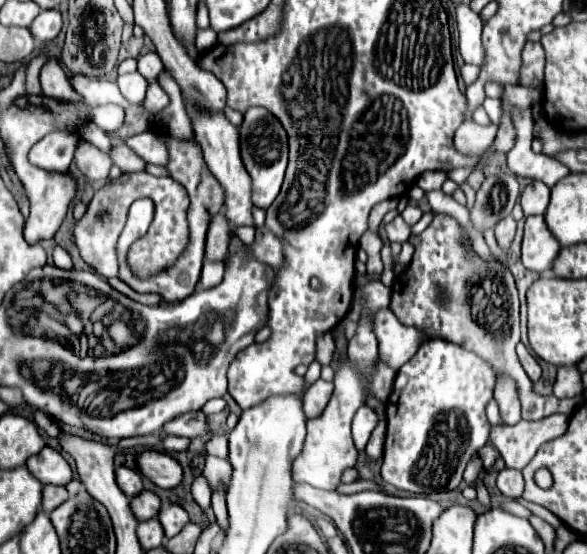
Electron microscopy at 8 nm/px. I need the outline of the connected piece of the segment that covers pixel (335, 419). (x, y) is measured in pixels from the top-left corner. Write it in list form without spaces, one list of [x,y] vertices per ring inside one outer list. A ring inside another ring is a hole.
[[[348,360],[344,362],[344,366],[334,376],[334,394],[332,394],[326,410],[320,416],[308,420],[308,434],[304,440],[304,448],[292,464],[294,482],[306,482],[306,484],[310,484],[314,488],[322,488],[322,490],[336,490],[340,484],[342,472],[346,468],[356,466],[356,462],[358,462],[358,450],[354,448],[352,434],[350,434],[350,422],[352,422],[354,412],[364,404],[366,394],[374,394],[386,402],[394,376],[396,376],[396,372],[392,368],[386,368],[386,364],[378,364],[374,376],[370,376],[370,380],[366,380],[354,372],[354,368],[350,366]]]

